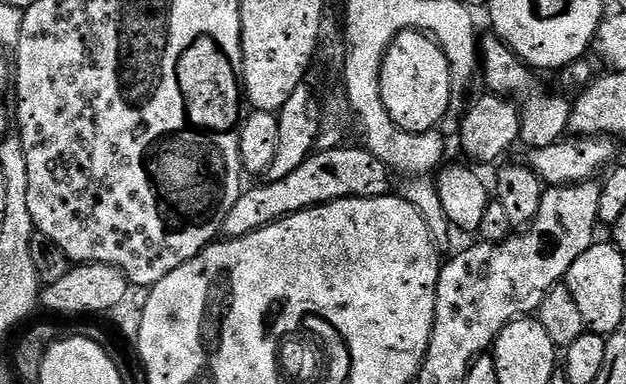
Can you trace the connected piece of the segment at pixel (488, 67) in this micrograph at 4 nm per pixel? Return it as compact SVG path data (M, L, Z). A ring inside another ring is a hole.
M488 35L480 40L479 60L481 77L486 88L496 95L510 95L521 106L519 119L519 141L527 144L528 150L555 145L568 136L571 127L570 100L565 101L555 93L546 93L538 81L536 70L526 65L501 38ZM512 93L512 94L511 94Z

